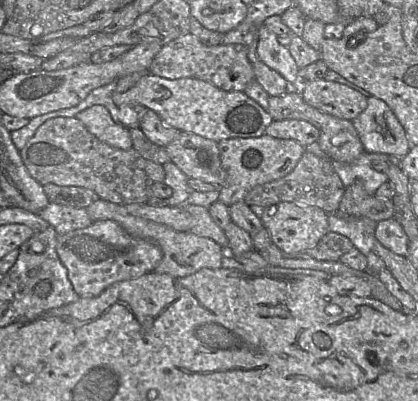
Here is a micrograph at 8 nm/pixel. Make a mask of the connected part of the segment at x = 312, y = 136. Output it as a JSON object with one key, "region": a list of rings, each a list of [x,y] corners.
{"region":[[[298,119],[273,120],[265,133],[280,139],[294,139],[304,147],[318,142],[320,131],[308,121]]]}

